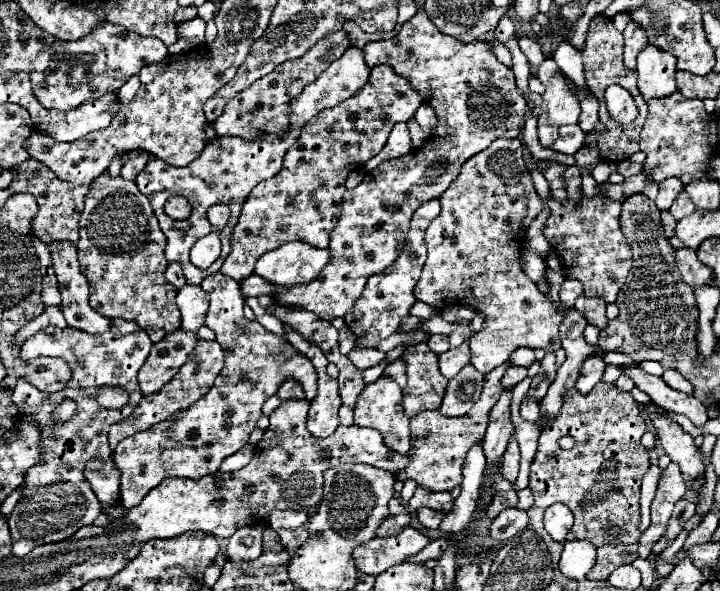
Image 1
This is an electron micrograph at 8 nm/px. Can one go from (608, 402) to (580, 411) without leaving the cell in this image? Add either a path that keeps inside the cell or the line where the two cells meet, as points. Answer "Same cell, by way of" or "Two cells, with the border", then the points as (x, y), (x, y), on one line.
Same cell, by way of (593, 405)

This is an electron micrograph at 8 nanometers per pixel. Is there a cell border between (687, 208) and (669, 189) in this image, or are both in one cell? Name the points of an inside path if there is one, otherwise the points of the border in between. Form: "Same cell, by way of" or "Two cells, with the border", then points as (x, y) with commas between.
Two cells, with the border (669, 210), (671, 208), (671, 205), (673, 204), (673, 201), (679, 196), (679, 193), (682, 190), (684, 190)

